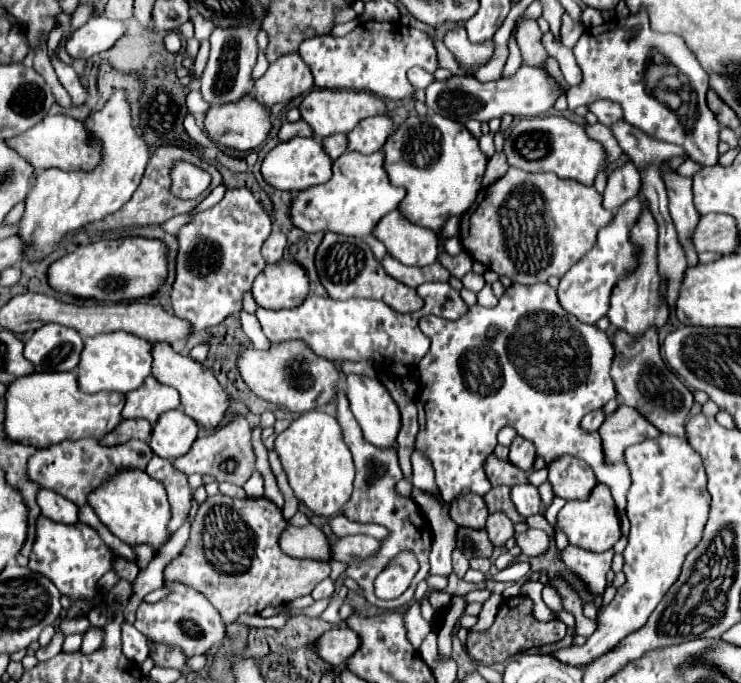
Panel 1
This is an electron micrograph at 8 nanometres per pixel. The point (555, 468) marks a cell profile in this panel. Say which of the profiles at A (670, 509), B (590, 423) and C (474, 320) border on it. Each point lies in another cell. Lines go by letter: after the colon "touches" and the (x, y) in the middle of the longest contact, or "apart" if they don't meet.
A: apart
B: apart
C: touches (577, 458)

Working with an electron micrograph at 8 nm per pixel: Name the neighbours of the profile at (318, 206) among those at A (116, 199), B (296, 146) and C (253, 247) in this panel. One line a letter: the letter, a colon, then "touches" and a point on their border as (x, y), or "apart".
A: apart
B: touches (320, 183)
C: apart

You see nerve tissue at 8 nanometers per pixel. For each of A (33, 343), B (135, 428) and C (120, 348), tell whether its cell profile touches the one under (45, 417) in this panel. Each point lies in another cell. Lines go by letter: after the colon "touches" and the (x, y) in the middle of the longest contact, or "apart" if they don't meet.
A: touches (54, 371)
B: touches (111, 430)
C: touches (96, 391)

